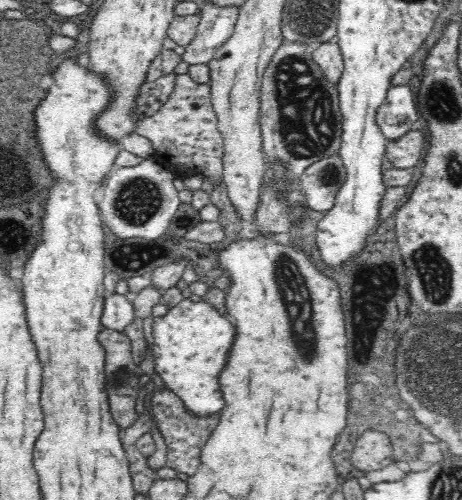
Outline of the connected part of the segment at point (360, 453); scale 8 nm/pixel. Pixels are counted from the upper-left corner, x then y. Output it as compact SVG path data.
M366 431L356 441L349 460L355 469L377 471L393 462L393 447L384 432Z

